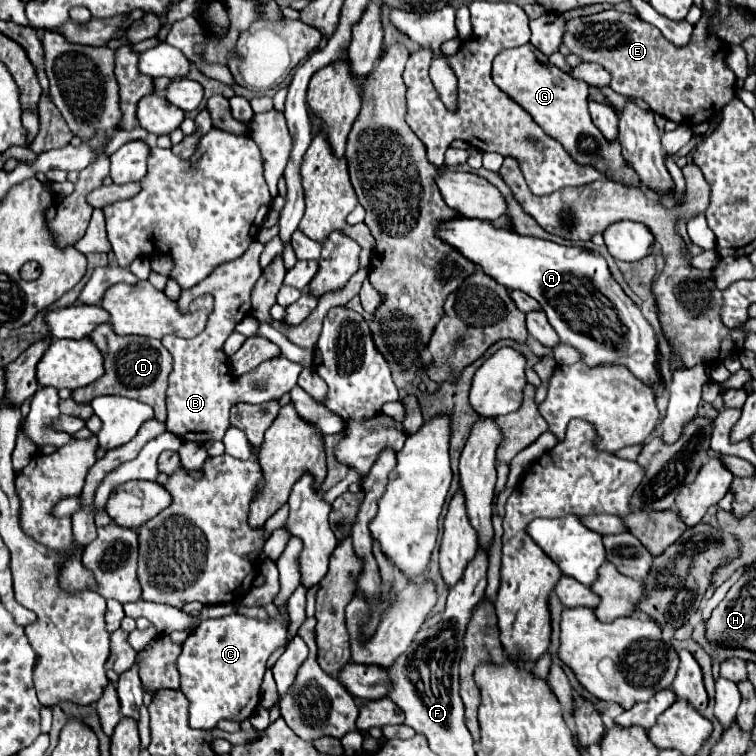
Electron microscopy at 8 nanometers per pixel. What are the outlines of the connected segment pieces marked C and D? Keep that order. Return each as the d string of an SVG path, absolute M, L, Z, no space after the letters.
M232 614L224 618L214 618L202 622L198 630L194 630L188 640L182 644L182 654L178 658L178 672L182 678L180 690L190 700L190 726L192 728L214 728L220 720L236 720L242 722L252 716L260 702L260 684L266 672L268 658L288 642L288 632L282 622L274 618L266 622L250 622L250 618Z
M108 324L98 326L98 330L90 334L90 338L102 350L102 356L106 362L106 374L94 380L90 386L74 390L72 398L76 402L90 402L92 398L102 394L128 396L128 398L150 404L154 408L154 416L158 420L166 420L164 398L166 398L166 382L168 382L172 358L170 358L170 352L162 346L162 342L154 338L146 338L146 336L118 336Z

